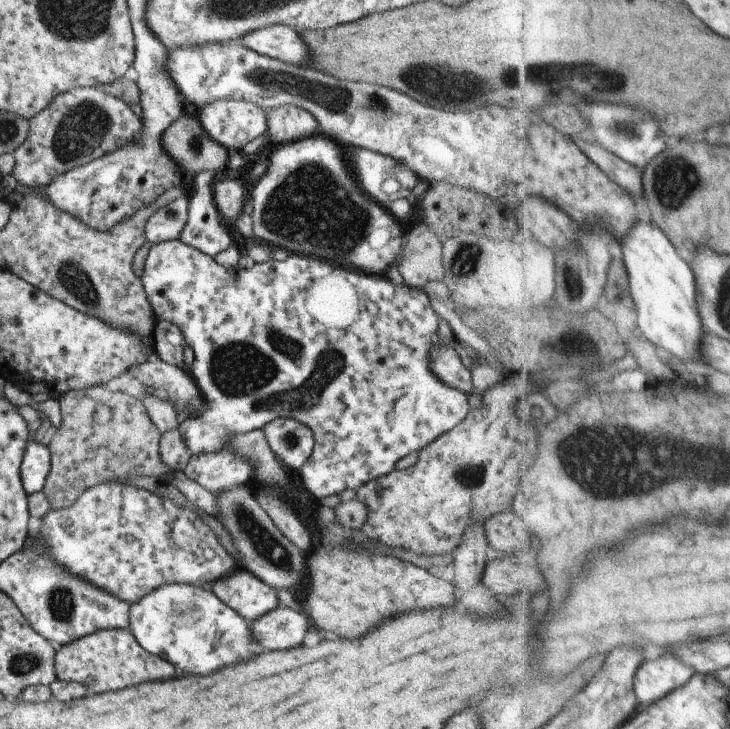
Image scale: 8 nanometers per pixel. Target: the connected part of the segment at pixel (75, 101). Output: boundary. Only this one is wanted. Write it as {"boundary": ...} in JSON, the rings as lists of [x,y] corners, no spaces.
{"boundary":[[[98,87],[76,88],[56,96],[51,104],[29,119],[28,136],[20,147],[14,150],[15,164],[12,176],[18,181],[18,185],[24,188],[42,188],[56,180],[58,176],[64,176],[66,172],[92,163],[110,152],[116,152],[116,148],[124,148],[126,144],[132,144],[142,134],[142,120],[131,110],[131,106],[101,91]]]}

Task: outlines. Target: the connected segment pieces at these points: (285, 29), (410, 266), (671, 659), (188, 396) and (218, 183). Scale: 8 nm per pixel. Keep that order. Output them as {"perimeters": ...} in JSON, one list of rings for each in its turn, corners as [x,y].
{"perimeters":[[[[276,24],[256,28],[244,34],[238,40],[246,48],[258,52],[260,56],[268,56],[292,65],[308,64],[310,48],[300,38],[300,33],[287,25]]],[[[424,222],[414,226],[406,236],[403,252],[396,262],[404,283],[423,289],[430,280],[443,281],[442,250],[438,236]]],[[[662,656],[650,664],[644,664],[635,680],[639,702],[644,704],[642,707],[656,704],[688,684],[694,674],[696,670],[676,656]]],[[[156,353],[142,364],[128,368],[128,374],[140,384],[148,386],[157,396],[167,399],[181,420],[190,419],[194,412],[201,414],[204,402],[200,390],[187,369],[163,362]]],[[[228,175],[224,178],[214,177],[209,190],[215,202],[215,209],[224,220],[235,222],[240,216],[244,204],[243,188],[238,180],[231,179]]]]}

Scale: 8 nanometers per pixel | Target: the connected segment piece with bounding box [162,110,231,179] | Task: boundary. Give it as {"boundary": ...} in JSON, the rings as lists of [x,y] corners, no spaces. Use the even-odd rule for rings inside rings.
{"boundary":[[[186,110],[184,115],[181,115],[164,130],[162,148],[178,164],[178,168],[182,170],[187,179],[194,178],[202,170],[224,171],[231,154],[224,146],[208,136],[208,132],[199,124],[198,118],[192,110]]]}

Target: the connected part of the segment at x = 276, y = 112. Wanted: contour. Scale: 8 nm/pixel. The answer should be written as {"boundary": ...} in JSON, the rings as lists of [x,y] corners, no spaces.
{"boundary":[[[286,104],[269,110],[268,114],[265,136],[271,145],[279,147],[321,133],[314,116],[302,108]]]}

